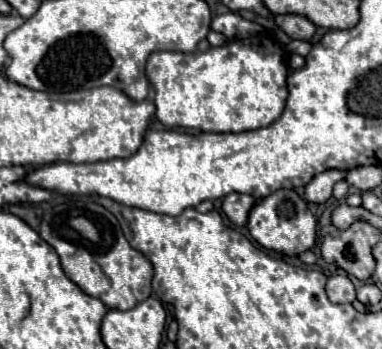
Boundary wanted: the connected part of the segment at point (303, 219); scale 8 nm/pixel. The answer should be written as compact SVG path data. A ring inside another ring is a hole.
M278 190L258 200L248 216L248 230L260 246L284 256L300 256L316 244L316 218L294 190Z

